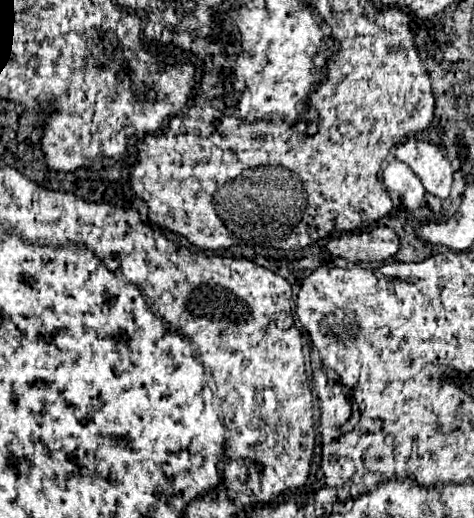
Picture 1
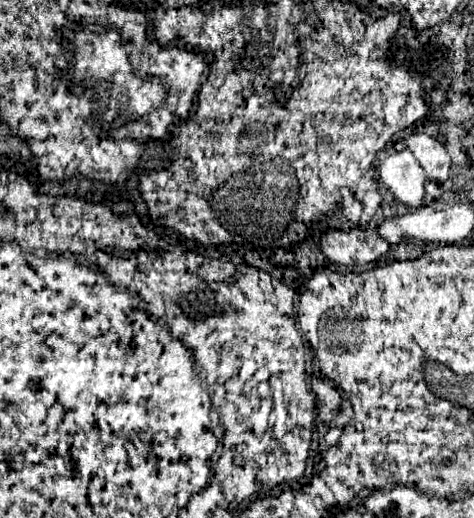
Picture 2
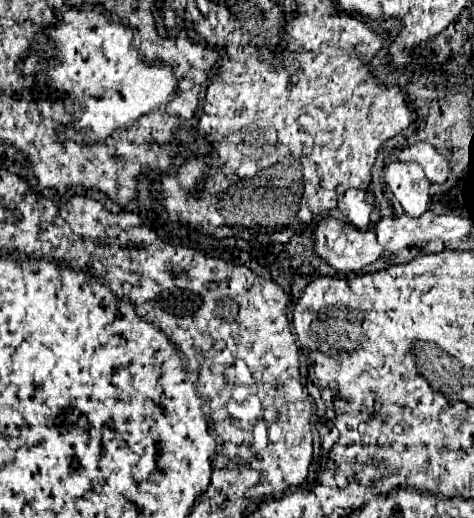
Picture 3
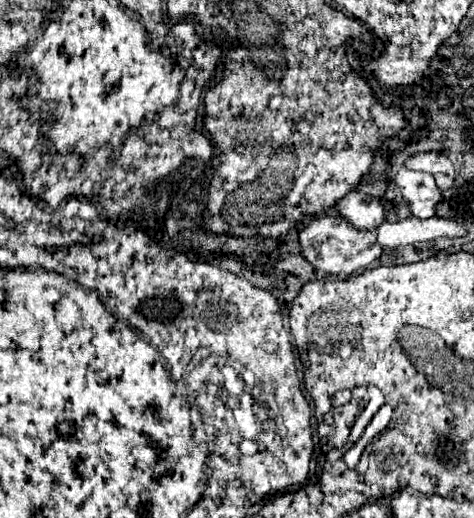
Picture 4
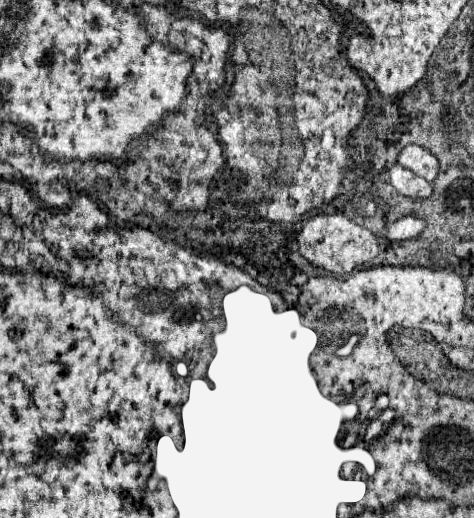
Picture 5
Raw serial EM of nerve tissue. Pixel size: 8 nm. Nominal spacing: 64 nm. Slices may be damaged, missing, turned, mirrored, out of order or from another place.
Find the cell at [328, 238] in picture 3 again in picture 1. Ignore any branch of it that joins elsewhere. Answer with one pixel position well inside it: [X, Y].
[380, 244]

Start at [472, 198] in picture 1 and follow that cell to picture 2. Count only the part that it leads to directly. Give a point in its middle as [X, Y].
[452, 226]

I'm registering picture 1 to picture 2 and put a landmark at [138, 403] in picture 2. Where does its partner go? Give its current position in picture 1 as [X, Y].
[140, 401]

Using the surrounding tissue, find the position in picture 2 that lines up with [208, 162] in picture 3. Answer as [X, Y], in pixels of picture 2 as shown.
[204, 163]

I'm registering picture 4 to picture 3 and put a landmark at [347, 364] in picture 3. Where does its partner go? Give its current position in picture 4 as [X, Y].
[346, 361]

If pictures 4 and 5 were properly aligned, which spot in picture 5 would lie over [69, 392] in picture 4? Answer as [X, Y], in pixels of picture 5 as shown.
[66, 386]

